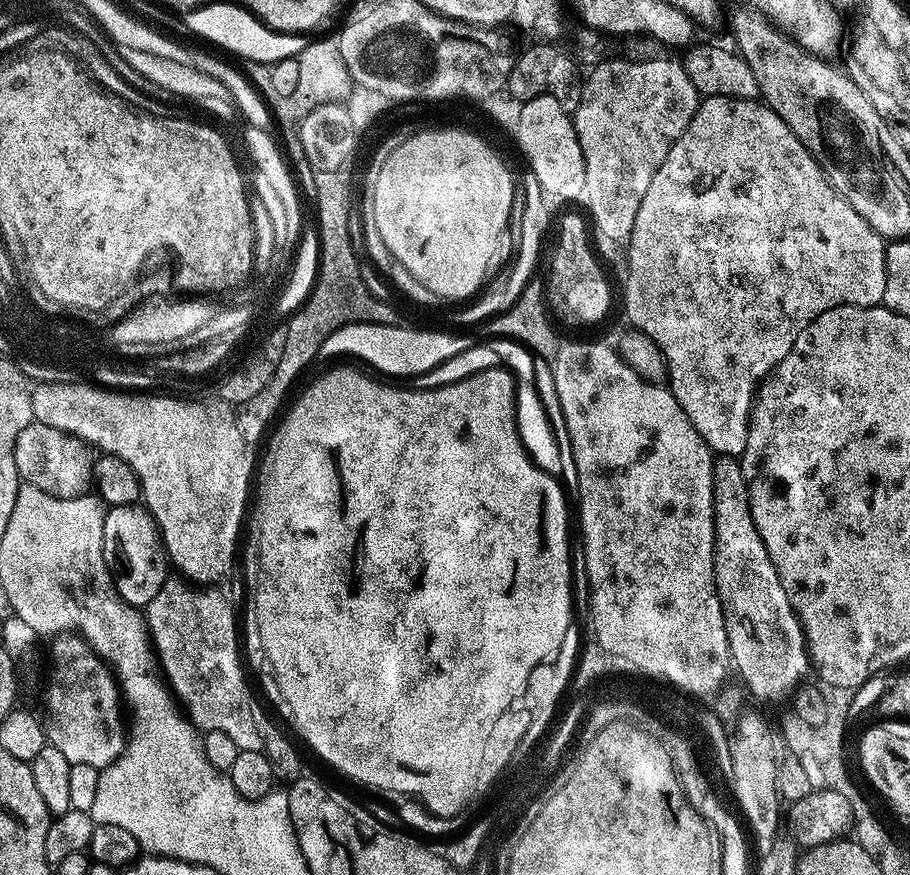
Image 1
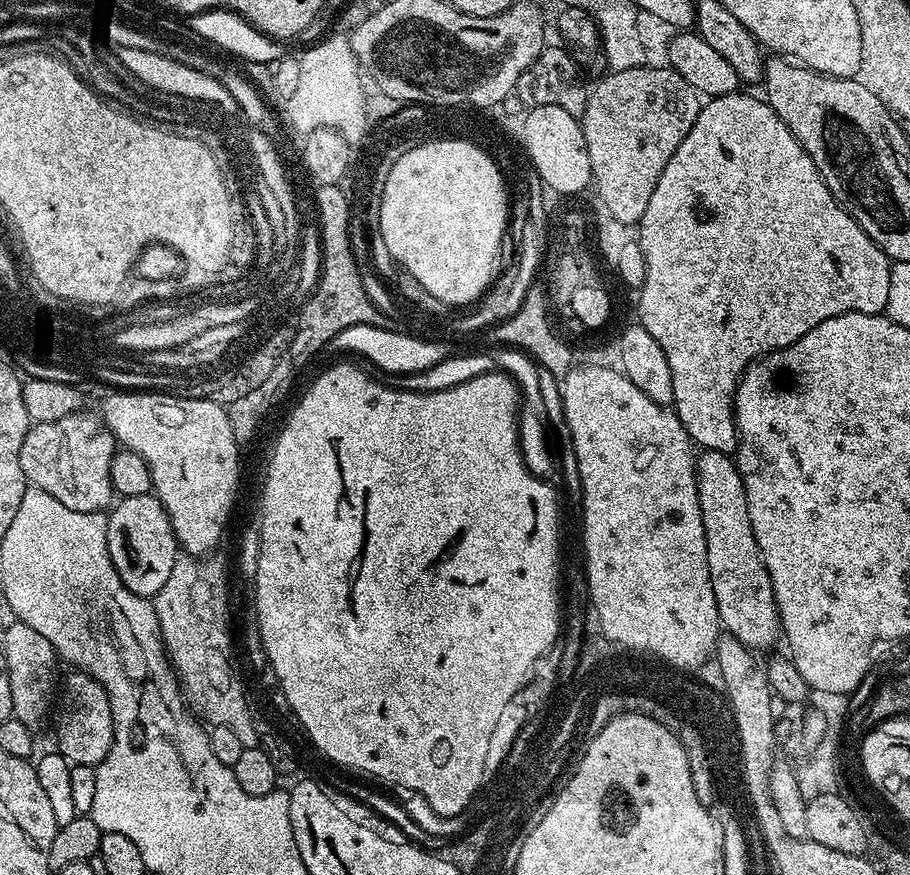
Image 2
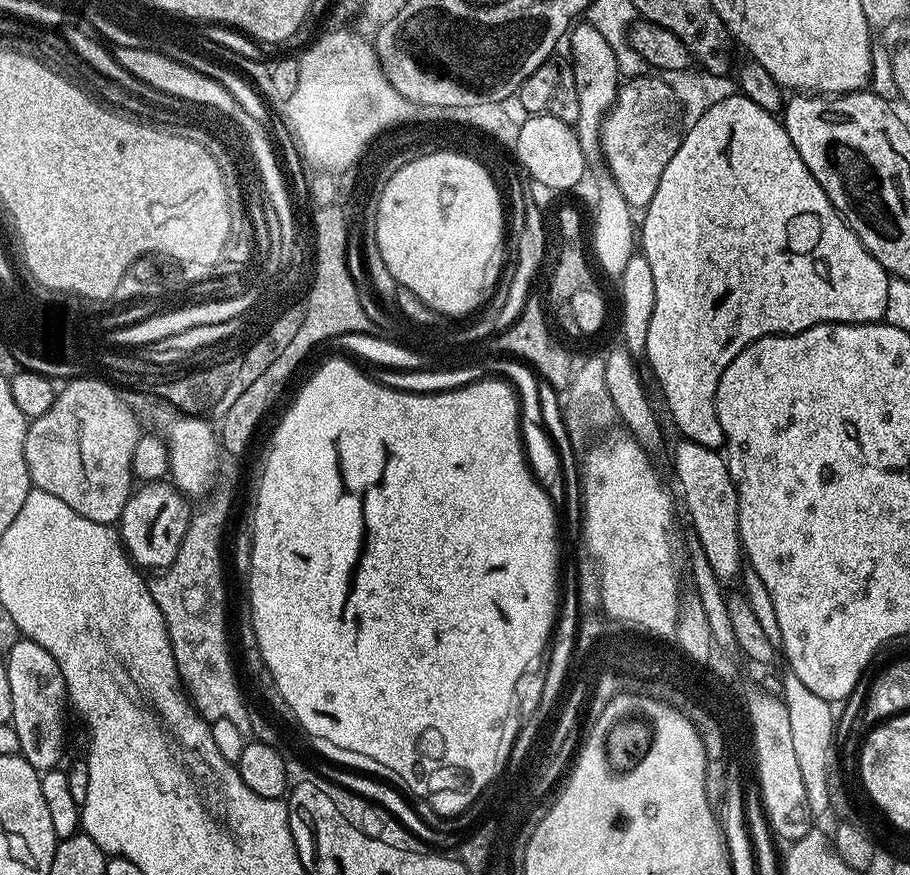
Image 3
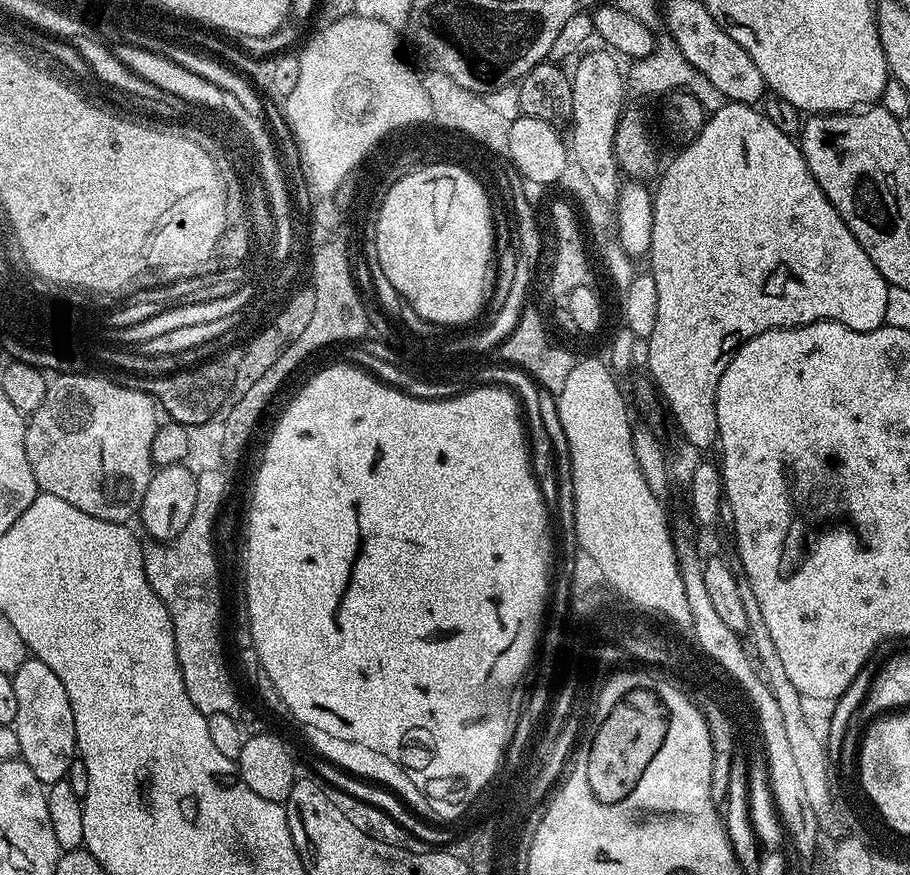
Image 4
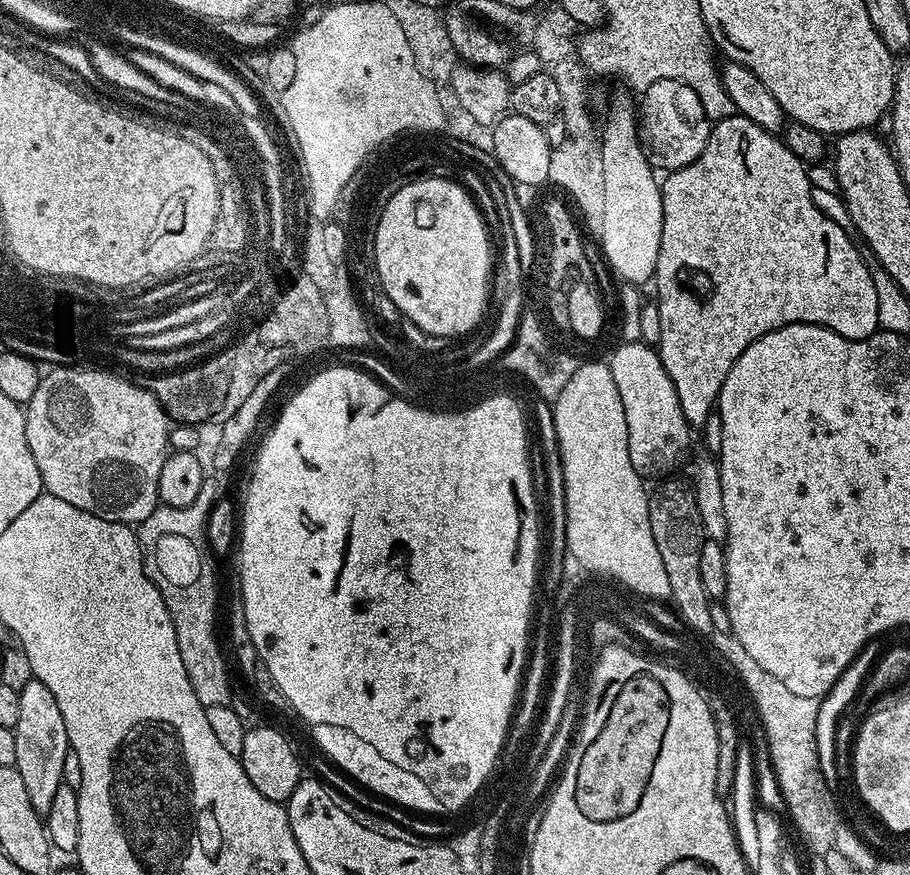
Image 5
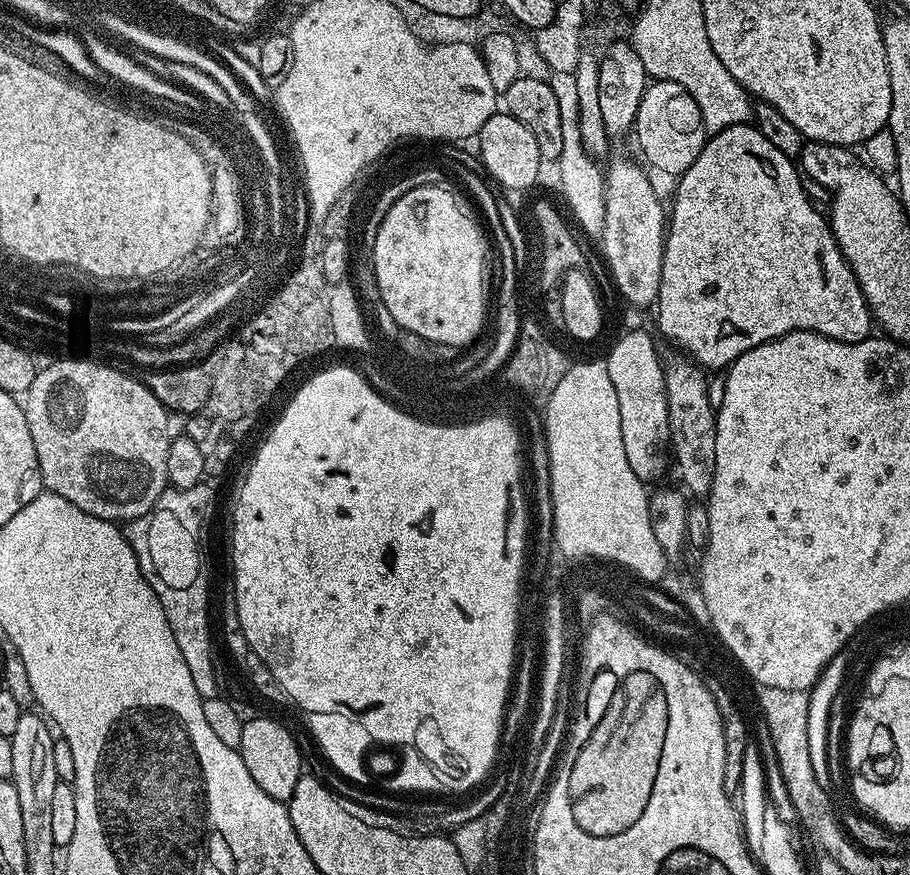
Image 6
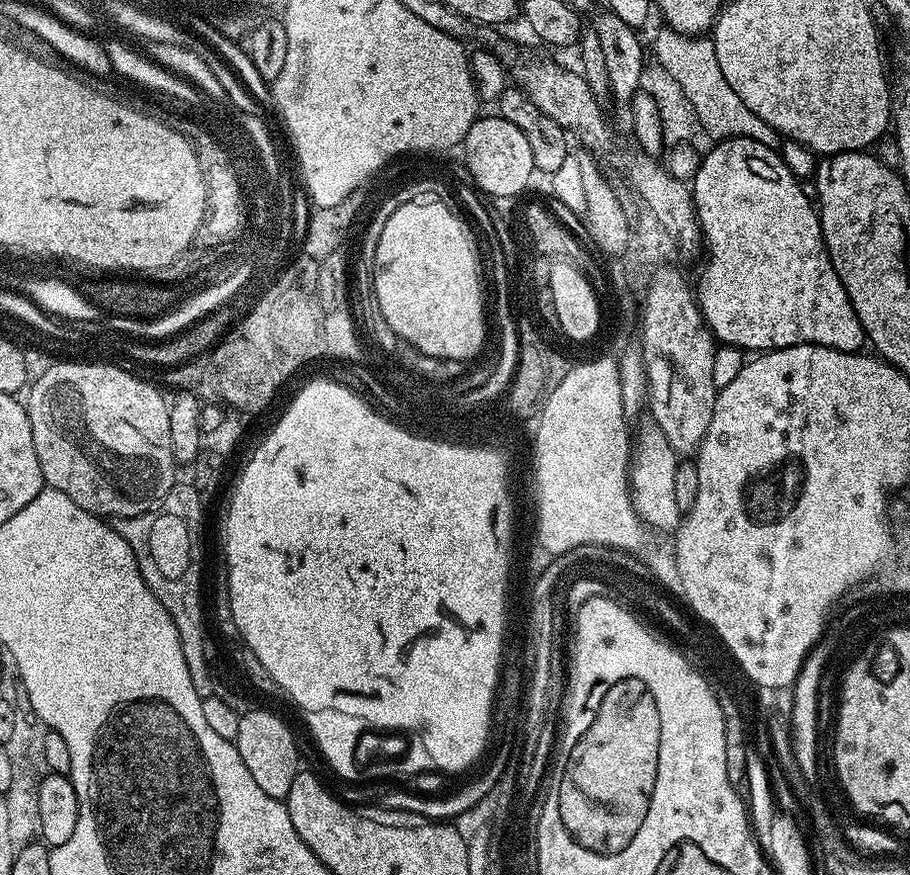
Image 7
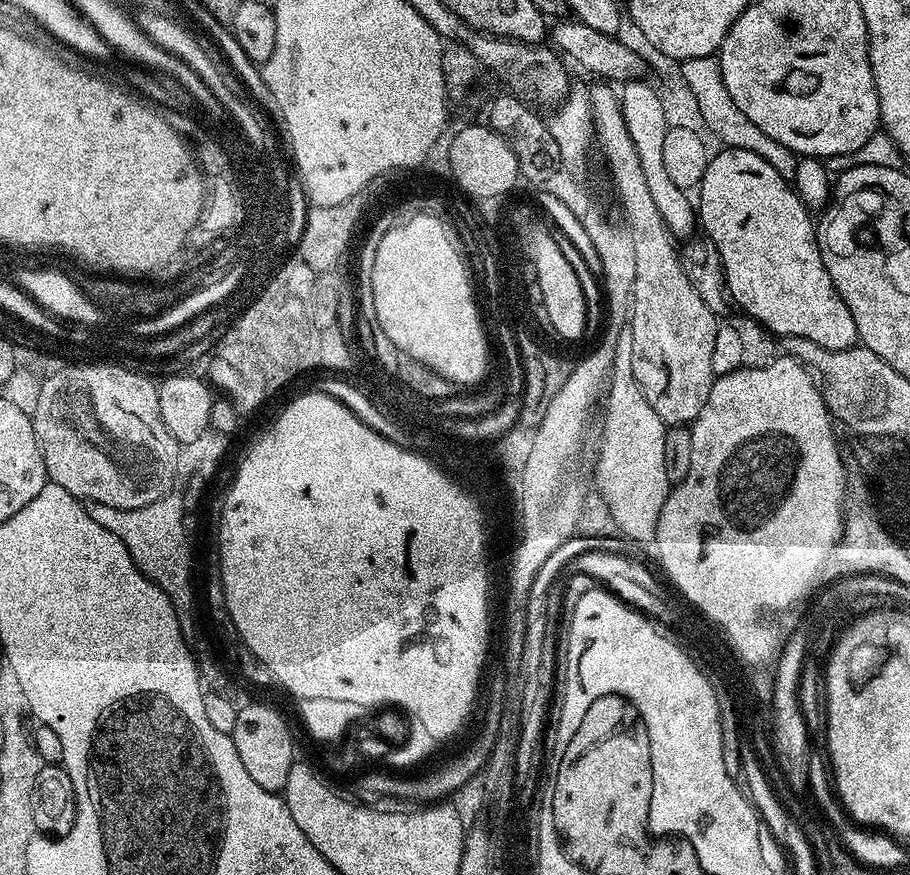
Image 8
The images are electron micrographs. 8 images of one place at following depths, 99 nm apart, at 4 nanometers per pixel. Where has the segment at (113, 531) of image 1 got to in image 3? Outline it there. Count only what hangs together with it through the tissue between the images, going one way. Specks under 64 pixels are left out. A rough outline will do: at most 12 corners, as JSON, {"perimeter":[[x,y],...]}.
{"perimeter":[[171,482],[141,483],[118,521],[141,570],[169,568],[189,501]]}

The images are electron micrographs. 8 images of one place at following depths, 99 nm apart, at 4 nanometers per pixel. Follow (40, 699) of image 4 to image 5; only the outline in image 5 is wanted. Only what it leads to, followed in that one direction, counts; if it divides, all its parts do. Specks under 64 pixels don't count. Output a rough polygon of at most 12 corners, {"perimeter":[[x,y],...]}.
{"perimeter":[[41,680],[19,689],[18,758],[30,806],[47,817],[68,735]]}

